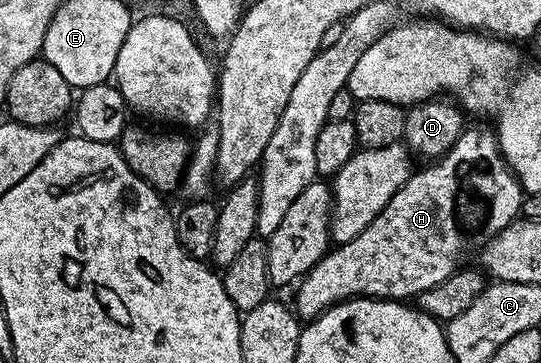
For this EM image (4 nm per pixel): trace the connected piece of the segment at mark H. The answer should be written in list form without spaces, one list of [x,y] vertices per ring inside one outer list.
[[[474,126],[463,129],[460,137],[456,140],[456,144],[448,153],[443,154],[441,158],[431,161],[422,171],[411,173],[406,179],[406,183],[396,192],[396,196],[392,196],[392,200],[388,200],[388,204],[384,208],[384,212],[380,212],[380,216],[376,216],[376,220],[372,220],[372,224],[368,224],[368,228],[364,228],[364,232],[360,232],[360,236],[356,236],[352,240],[335,245],[327,250],[326,254],[314,265],[312,269],[297,283],[298,295],[292,301],[293,309],[296,311],[299,319],[313,320],[319,318],[325,310],[331,306],[337,306],[340,302],[345,302],[351,298],[388,298],[391,300],[414,300],[420,292],[428,292],[428,288],[435,287],[442,280],[448,280],[448,276],[452,276],[454,271],[463,265],[462,262],[470,253],[481,251],[482,247],[489,244],[498,233],[504,228],[508,228],[508,224],[512,224],[519,215],[522,214],[522,203],[524,201],[524,191],[520,183],[518,183],[518,175],[511,170],[510,165],[506,163],[502,156],[502,150],[498,146],[498,135],[493,129],[490,130],[486,126]]]

